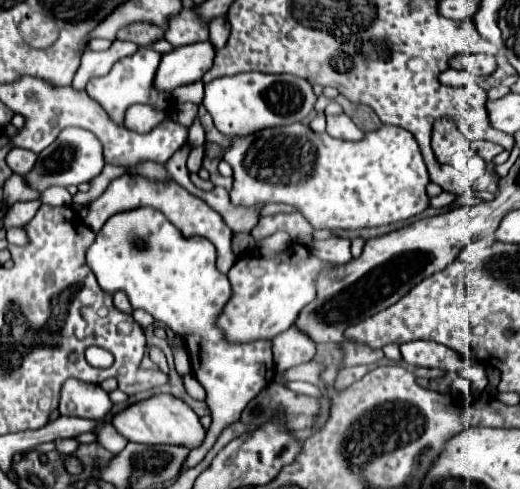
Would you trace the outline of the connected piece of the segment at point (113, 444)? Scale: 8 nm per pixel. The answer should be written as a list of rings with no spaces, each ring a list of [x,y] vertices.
[[[112,423],[104,425],[100,431],[96,431],[96,437],[98,437],[98,443],[102,447],[106,447],[108,451],[112,451],[114,455],[120,453],[128,445],[128,441],[124,437],[120,437],[120,433],[116,433],[116,429],[114,429]]]

